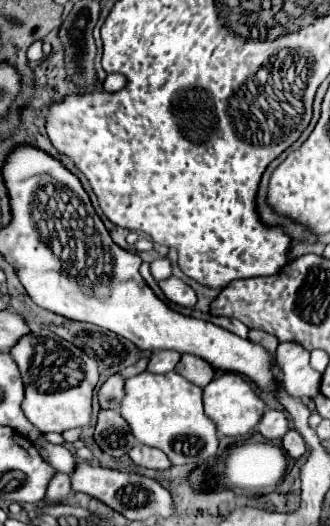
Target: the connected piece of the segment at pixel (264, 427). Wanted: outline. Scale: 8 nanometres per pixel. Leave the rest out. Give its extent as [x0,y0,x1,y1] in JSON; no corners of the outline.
[258,409,288,441]

